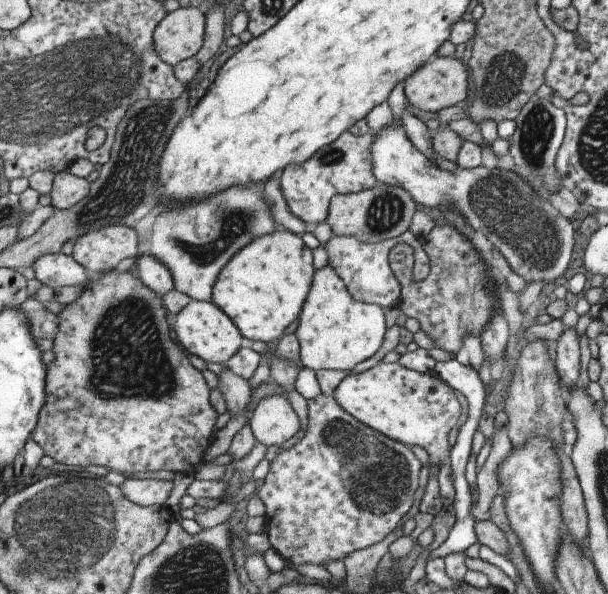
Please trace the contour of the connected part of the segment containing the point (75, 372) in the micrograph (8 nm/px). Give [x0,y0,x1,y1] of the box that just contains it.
[29,269,217,474]

